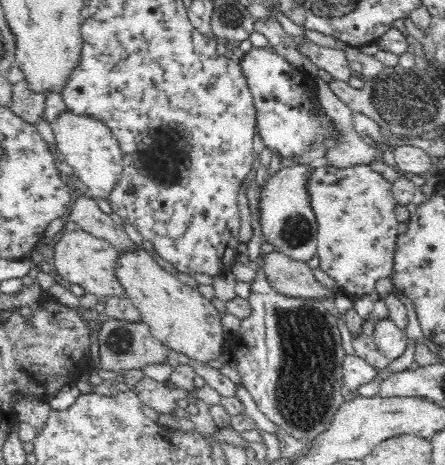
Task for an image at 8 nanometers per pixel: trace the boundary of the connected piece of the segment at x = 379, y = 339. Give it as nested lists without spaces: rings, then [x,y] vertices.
[[[390,318],[378,319],[371,333],[378,350],[389,360],[404,355],[408,347],[405,329],[398,328]]]

